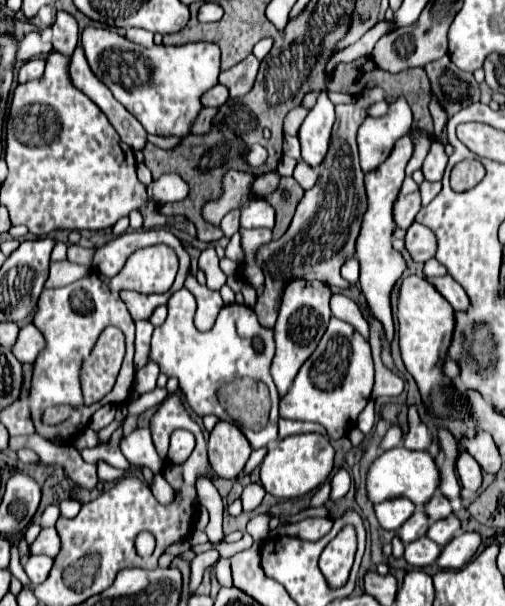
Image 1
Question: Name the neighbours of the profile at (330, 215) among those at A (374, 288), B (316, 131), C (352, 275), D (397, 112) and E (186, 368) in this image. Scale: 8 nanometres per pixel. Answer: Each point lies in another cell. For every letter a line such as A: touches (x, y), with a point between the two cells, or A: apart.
A: touches (363, 215)
B: touches (330, 136)
C: touches (340, 272)
D: touches (357, 145)
E: touches (259, 321)

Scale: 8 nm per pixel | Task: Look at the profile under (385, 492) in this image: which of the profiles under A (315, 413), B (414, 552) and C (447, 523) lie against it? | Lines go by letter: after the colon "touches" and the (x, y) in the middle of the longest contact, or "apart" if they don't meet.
A: apart
B: apart
C: apart

